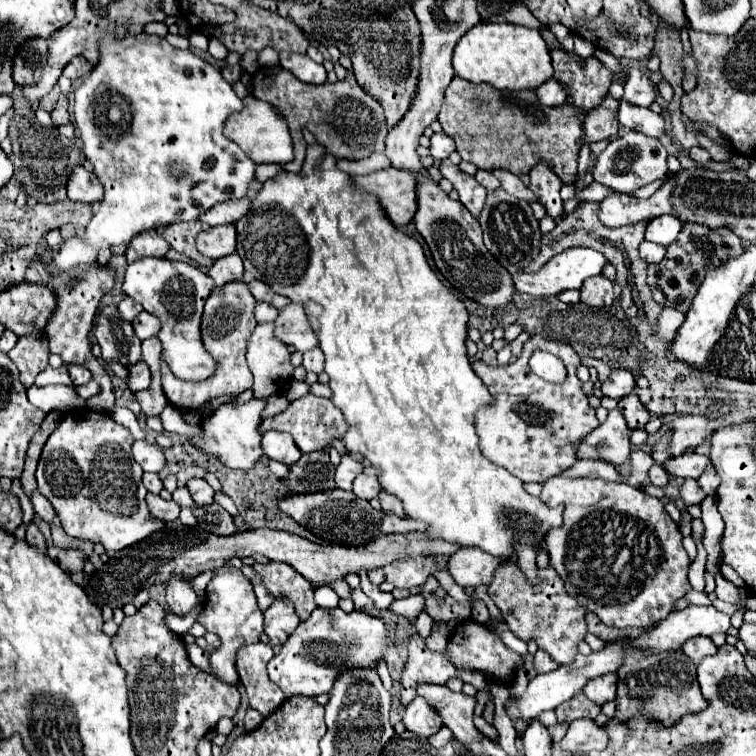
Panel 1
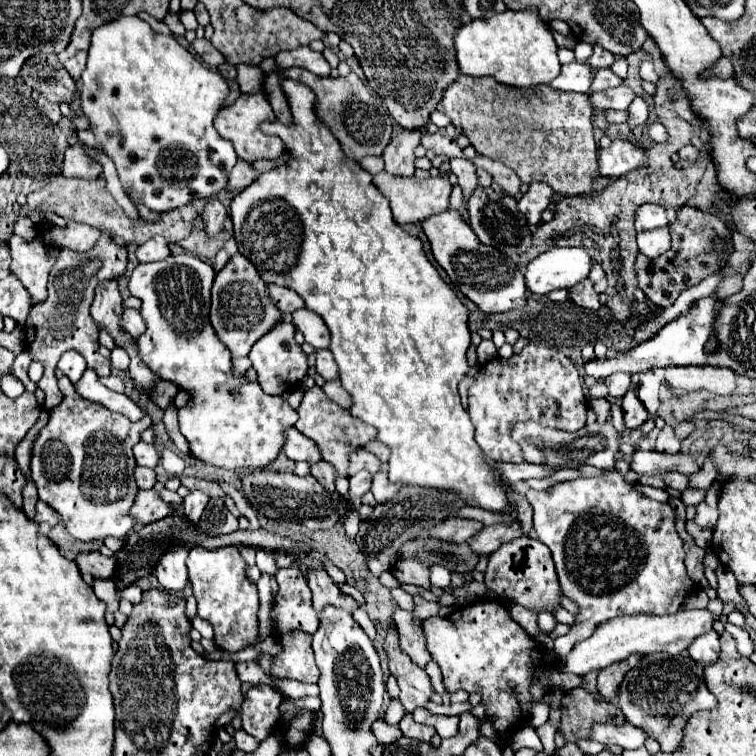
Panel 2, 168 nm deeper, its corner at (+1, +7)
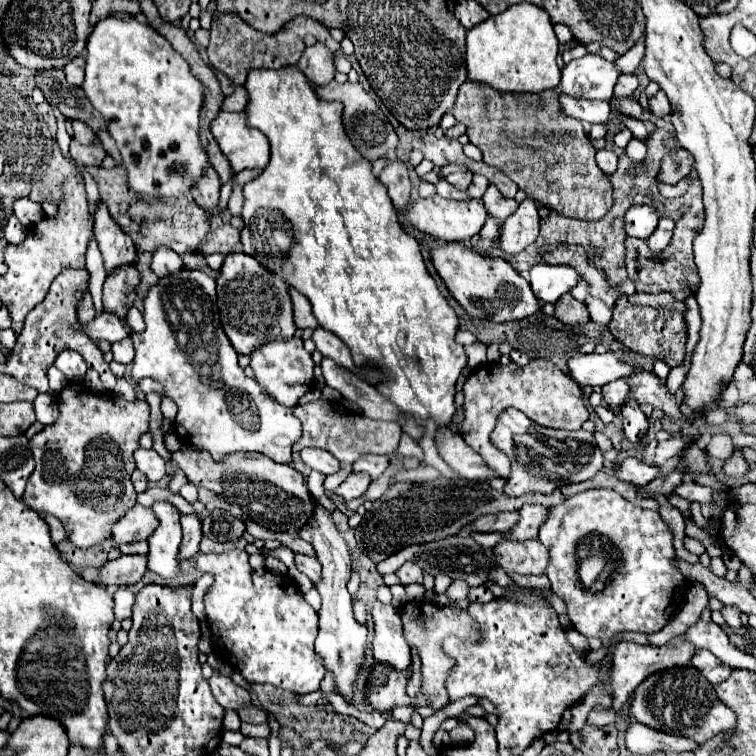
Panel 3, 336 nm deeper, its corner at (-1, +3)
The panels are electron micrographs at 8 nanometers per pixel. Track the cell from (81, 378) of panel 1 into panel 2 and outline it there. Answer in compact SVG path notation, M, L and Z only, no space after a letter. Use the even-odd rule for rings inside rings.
M69 350L69 352L65 352L65 354L59 358L57 368L75 384L75 382L83 376L87 364L85 364L85 360L83 360L83 356L81 356L79 352Z

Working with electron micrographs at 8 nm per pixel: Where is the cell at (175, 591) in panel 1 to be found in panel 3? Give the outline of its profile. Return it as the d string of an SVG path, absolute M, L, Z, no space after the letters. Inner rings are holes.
M167 502L153 504L153 512L159 518L157 530L149 536L149 570L173 580L179 576L179 546L181 546L181 524L179 510Z

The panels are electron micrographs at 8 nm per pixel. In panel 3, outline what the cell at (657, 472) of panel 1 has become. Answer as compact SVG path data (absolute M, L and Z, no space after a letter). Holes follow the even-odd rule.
M681 482L681 484L675 488L675 492L677 492L679 496L687 498L689 502L697 500L697 502L705 504L705 502L711 502L711 500L713 500L713 498L711 498L711 490L709 490L709 488L699 486L699 484L693 484L693 482Z

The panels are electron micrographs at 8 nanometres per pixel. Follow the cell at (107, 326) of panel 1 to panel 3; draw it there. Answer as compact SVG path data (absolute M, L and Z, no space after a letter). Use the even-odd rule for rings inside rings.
M133 264L111 272L103 284L105 312L125 316L133 302L133 290L137 284L139 284L139 272L135 270Z

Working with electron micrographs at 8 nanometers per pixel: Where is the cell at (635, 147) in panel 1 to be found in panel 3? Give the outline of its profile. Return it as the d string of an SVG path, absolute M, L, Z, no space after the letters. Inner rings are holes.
M597 150L597 164L603 168L605 174L613 174L617 170L617 154L611 150Z

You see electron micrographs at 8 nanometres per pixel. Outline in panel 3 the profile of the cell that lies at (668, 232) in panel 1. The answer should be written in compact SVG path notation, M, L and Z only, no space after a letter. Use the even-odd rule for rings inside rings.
M633 206L625 214L625 230L635 238L649 238L659 224L659 214L649 206Z

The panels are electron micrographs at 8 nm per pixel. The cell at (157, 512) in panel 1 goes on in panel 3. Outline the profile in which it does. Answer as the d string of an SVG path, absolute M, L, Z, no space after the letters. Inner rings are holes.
M135 504L115 526L113 526L113 540L117 544L125 542L135 542L135 540L147 540L159 520L151 508L145 508L141 504Z

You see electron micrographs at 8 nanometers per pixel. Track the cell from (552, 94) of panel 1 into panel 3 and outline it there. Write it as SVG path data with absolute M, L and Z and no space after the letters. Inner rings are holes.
M587 54L579 60L571 60L561 70L559 90L573 98L601 98L613 96L613 84L617 82L619 68L615 62L607 62L601 56Z

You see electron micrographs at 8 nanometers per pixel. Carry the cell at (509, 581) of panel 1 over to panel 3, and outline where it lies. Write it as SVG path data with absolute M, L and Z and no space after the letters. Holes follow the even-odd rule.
M501 540L495 546L495 560L507 574L545 574L549 552L539 540L509 542Z

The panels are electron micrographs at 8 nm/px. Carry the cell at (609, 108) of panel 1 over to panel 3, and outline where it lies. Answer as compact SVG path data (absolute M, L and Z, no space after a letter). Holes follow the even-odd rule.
M621 74L615 84L615 96L631 96L637 88L637 78L633 74Z

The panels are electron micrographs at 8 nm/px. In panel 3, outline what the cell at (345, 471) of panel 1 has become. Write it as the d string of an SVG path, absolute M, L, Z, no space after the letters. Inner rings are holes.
M367 454L361 456L355 464L353 464L353 472L367 472L373 480L379 478L389 466L387 456L375 456L375 454Z

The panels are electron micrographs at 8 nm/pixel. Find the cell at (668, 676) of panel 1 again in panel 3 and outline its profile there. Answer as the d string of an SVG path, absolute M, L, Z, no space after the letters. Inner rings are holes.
M691 664L665 668L645 678L631 694L629 712L639 724L695 740L697 744L705 744L719 732L735 726L735 712L717 700L709 680L705 680L705 676Z

